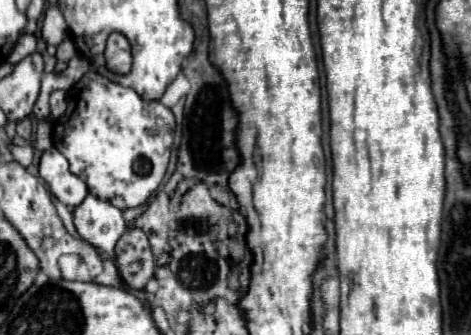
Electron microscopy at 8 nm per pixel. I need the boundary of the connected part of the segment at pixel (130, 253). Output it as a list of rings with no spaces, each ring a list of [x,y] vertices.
[[[130,227],[116,247],[116,265],[124,283],[132,289],[142,291],[154,277],[156,261],[150,251],[150,243],[144,231]]]

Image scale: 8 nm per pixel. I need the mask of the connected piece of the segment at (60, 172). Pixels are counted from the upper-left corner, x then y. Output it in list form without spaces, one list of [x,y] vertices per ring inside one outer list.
[[[58,149],[42,153],[40,177],[46,181],[50,193],[64,205],[76,207],[88,195],[86,183],[68,171],[68,161]]]

